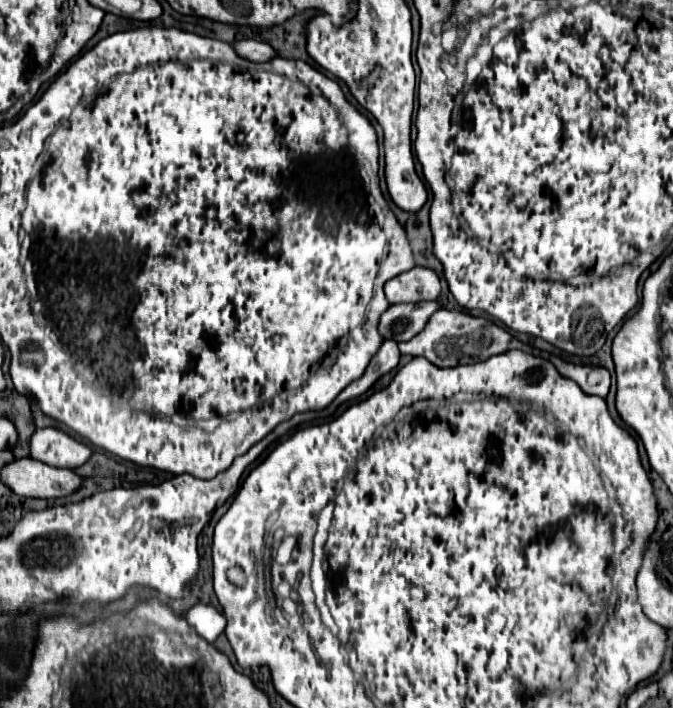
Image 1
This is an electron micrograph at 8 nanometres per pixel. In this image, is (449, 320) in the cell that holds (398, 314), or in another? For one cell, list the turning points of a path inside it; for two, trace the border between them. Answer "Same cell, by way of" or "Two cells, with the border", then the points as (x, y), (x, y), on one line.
Two cells, with the border (399, 344), (410, 341), (418, 333), (421, 333), (428, 324), (428, 321), (436, 314), (436, 311), (439, 311), (441, 308)

